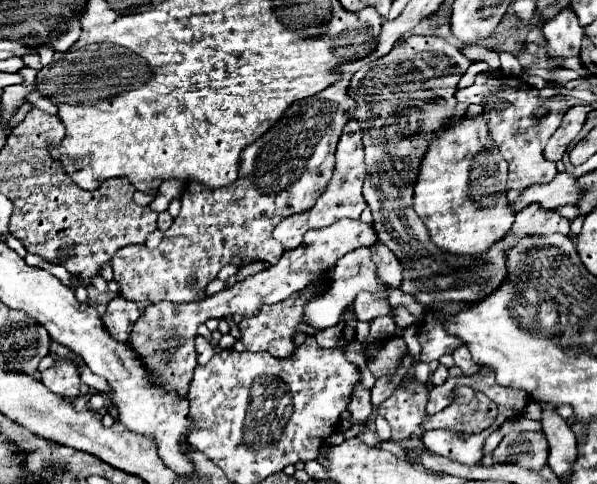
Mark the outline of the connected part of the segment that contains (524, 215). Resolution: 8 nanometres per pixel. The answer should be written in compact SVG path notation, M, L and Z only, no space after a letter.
M531 204L527 210L521 210L515 216L515 222L503 240L507 246L515 246L515 238L547 236L555 232L569 236L569 220L559 216L555 210L545 210L537 204Z

